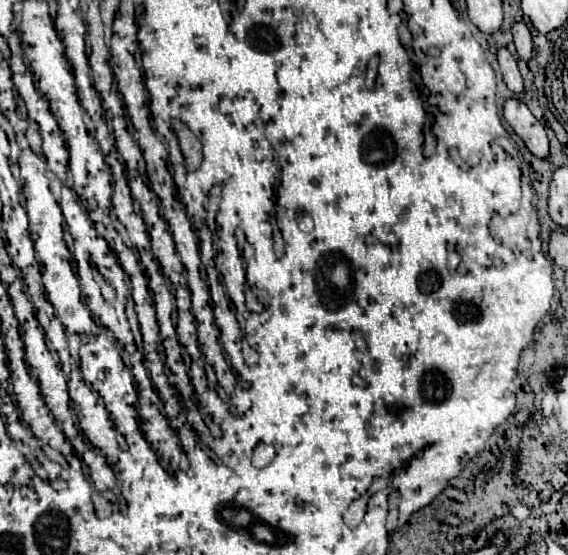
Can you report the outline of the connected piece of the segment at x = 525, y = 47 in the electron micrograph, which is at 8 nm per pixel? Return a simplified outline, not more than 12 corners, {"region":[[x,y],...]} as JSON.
{"region":[[523,21],[513,23],[513,43],[523,61],[531,59],[531,33]]}

